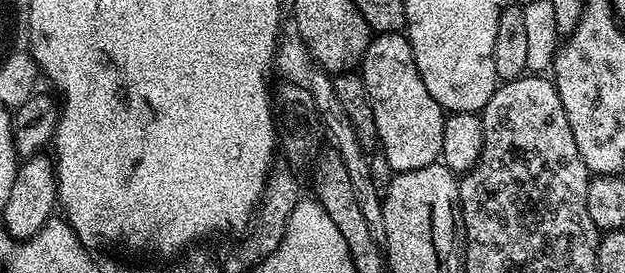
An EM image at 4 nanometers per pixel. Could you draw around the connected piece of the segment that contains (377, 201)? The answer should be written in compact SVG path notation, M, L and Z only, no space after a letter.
M317 69L316 72L307 80L307 86L310 92L311 101L318 109L321 122L324 124L324 130L329 137L335 141L333 144L334 150L340 155L341 160L349 173L351 185L355 193L355 199L359 203L359 209L369 226L371 237L378 243L384 242L386 237L386 227L383 222L382 211L382 196L379 194L371 179L369 157L366 150L363 149L362 144L359 143L359 137L355 133L354 124L347 116L347 111L344 110L343 105L336 98L333 77L324 70Z

